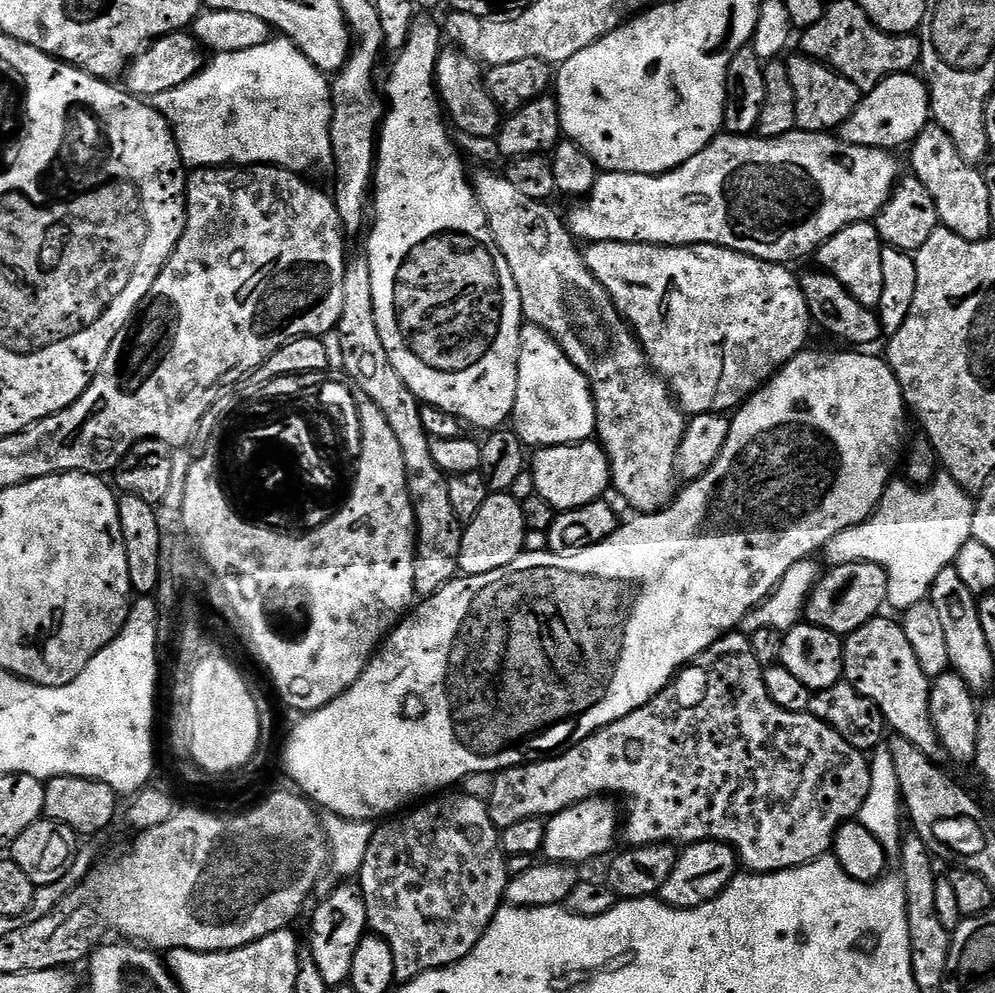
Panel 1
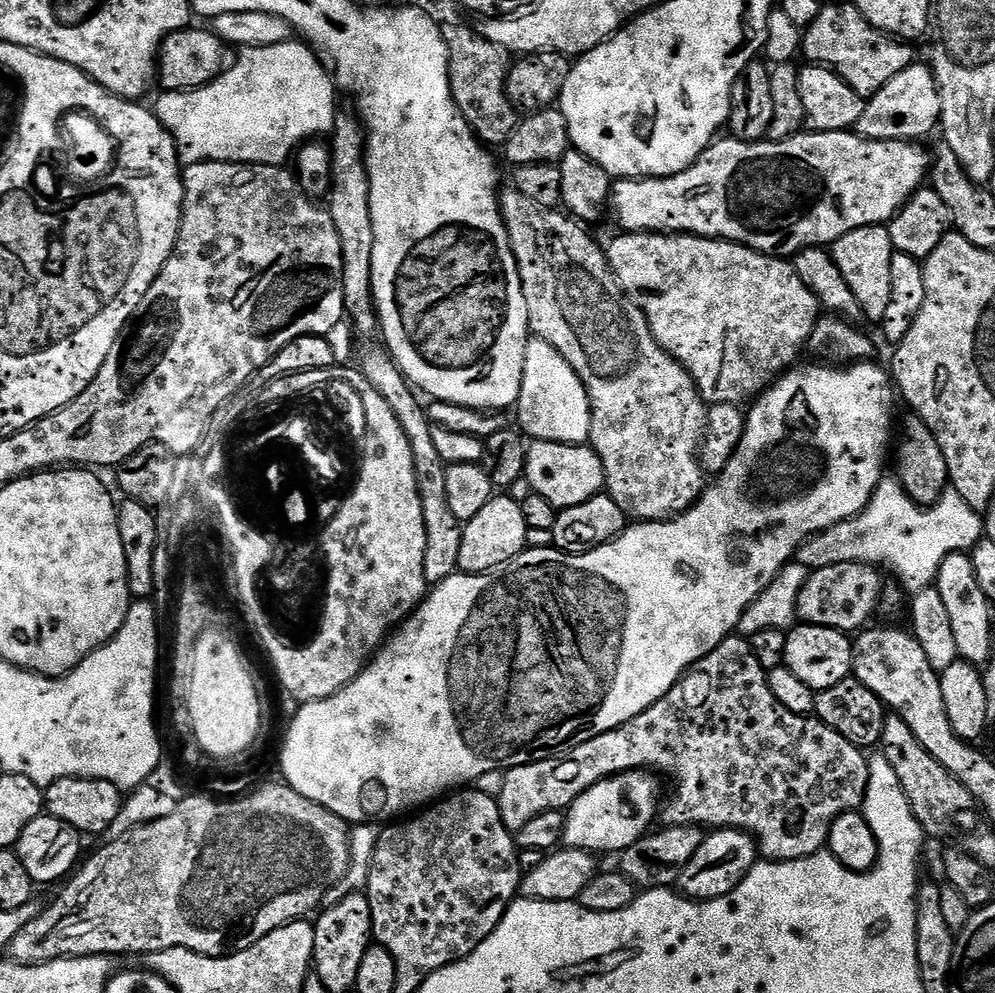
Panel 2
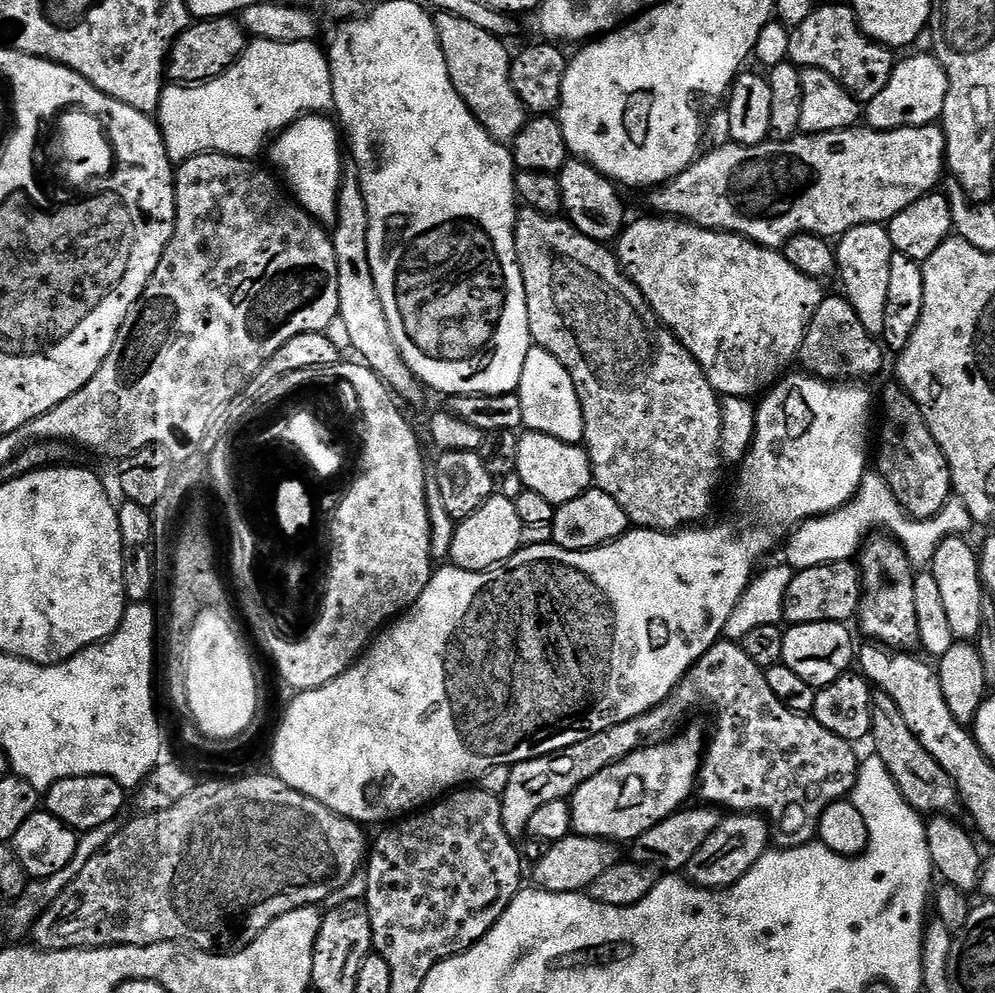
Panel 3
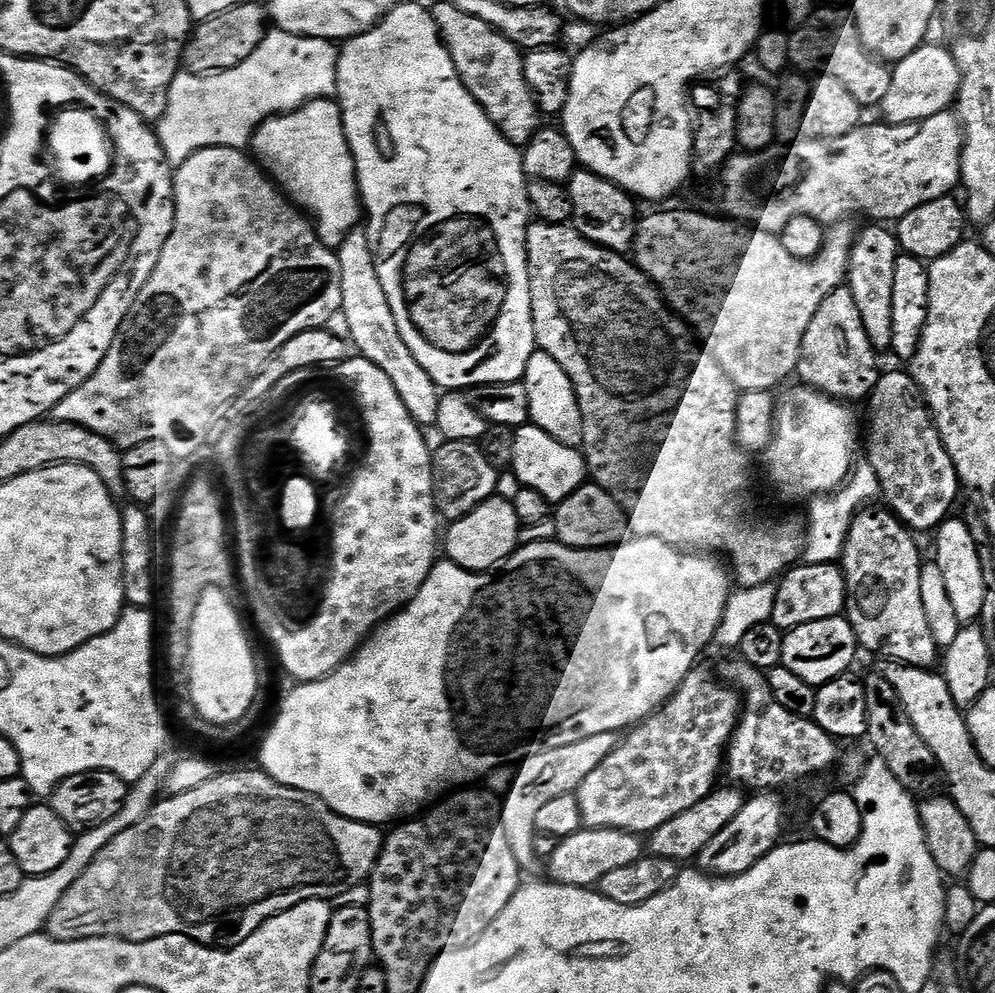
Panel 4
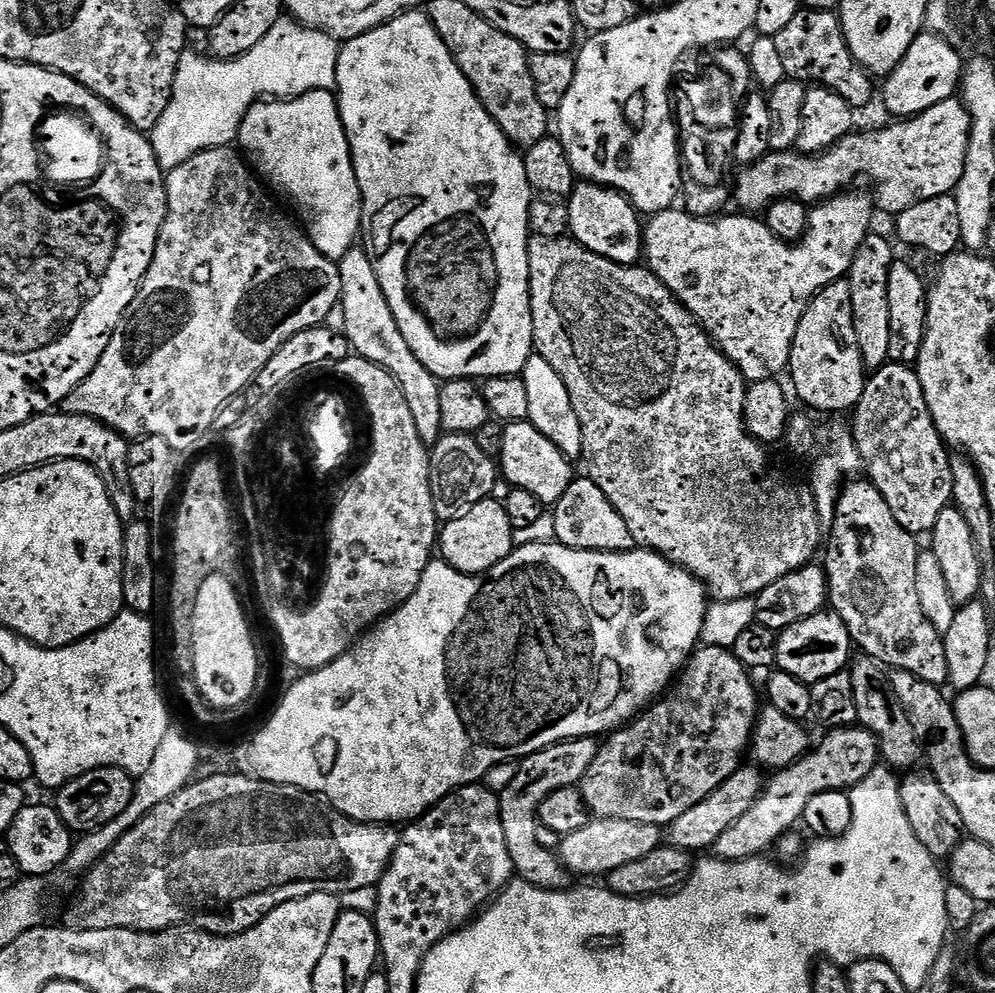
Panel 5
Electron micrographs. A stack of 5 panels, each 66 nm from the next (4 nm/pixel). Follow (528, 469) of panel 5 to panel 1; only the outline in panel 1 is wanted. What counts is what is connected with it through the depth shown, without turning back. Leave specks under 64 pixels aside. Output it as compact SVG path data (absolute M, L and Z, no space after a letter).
M585 442L582 444L563 444L553 448L541 448L531 457L530 471L534 478L536 495L546 498L550 506L560 512L569 512L572 508L581 508L587 504L592 504L595 500L601 499L605 495L604 491L610 488L610 469L608 467L608 455L604 449L596 442Z

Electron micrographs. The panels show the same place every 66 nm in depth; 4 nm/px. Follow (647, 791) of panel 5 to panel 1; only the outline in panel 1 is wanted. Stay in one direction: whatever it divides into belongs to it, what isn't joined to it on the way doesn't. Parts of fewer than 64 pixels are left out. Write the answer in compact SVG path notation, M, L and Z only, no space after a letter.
M592 796L588 800L571 804L566 810L549 815L544 825L543 859L553 864L581 866L587 860L596 860L604 855L607 857L617 847L616 836L618 840L622 828L621 813L620 816L616 813L616 804L612 800L615 799Z

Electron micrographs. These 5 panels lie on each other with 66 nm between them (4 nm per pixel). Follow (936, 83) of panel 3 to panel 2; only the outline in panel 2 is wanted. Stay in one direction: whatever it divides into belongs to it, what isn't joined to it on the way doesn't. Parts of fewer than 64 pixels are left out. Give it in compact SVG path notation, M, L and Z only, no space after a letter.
M913 62L902 74L890 78L878 94L863 105L855 131L867 140L919 141L927 132L936 132L940 119L940 99L931 67L924 62Z

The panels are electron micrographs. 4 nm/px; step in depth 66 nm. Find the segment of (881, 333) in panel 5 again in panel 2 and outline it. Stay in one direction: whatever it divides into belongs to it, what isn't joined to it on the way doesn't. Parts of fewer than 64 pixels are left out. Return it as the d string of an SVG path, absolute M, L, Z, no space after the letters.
M875 224L869 228L850 230L850 234L838 238L831 245L830 251L832 261L838 270L842 270L842 278L846 278L846 286L850 286L854 298L858 298L864 320L880 321L890 302L890 262L894 251L887 227Z

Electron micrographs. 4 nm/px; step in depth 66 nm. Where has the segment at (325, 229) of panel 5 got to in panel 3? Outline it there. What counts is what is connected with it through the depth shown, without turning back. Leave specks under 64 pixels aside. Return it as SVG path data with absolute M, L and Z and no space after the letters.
M305 114L301 116L299 120L294 121L289 128L284 129L271 141L270 153L272 152L273 162L280 167L281 173L279 172L279 175L282 177L283 183L294 193L296 203L305 212L309 212L319 224L332 226L336 223L336 215L340 205L338 190L340 189L340 178L343 175L344 164L340 162L340 148L342 152L341 133L338 131L337 125L333 121L332 125L327 120L328 118L324 114Z

